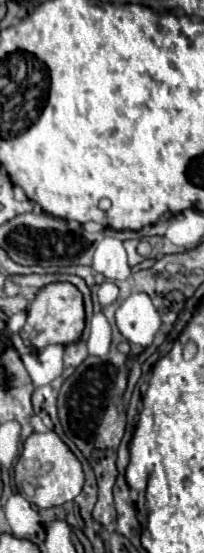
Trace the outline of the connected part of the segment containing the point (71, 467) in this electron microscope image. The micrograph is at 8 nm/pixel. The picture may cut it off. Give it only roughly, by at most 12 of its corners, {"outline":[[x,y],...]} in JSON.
{"outline":[[54,430],[34,432],[18,458],[38,508],[74,500],[84,470]]}

